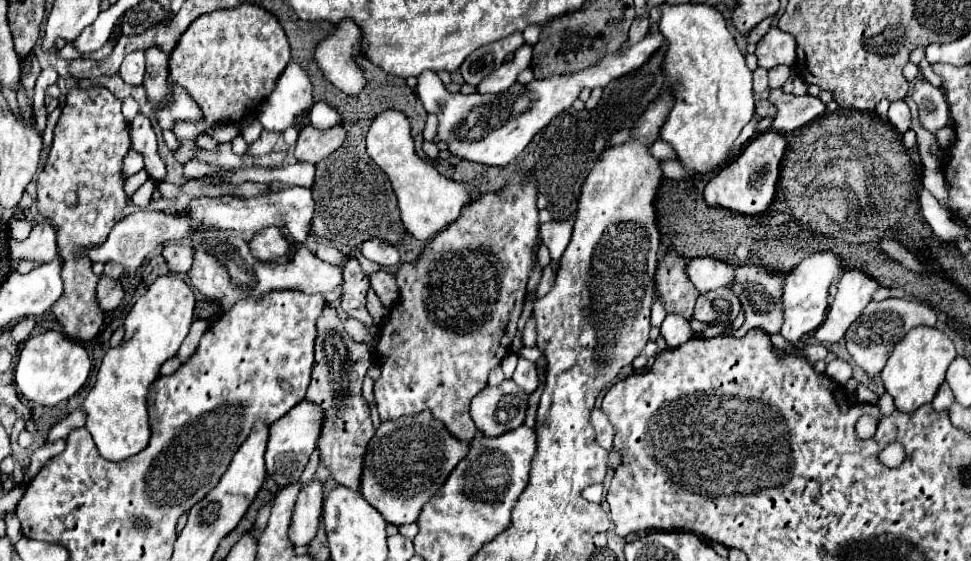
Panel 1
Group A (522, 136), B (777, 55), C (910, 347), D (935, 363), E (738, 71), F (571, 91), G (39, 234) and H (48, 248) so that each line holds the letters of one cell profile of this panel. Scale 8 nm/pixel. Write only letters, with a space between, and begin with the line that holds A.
A F
B
C D
E
G H

